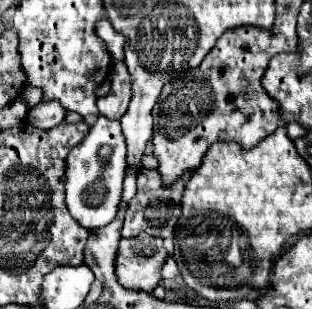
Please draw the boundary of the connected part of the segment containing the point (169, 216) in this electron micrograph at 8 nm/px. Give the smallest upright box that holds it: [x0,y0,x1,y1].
[121,170,191,238]

